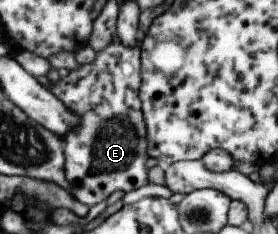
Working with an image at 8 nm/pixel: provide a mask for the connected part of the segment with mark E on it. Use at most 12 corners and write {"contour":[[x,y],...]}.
{"contour":[[118,35],[48,89],[80,116],[66,187],[149,183],[140,44]]}

